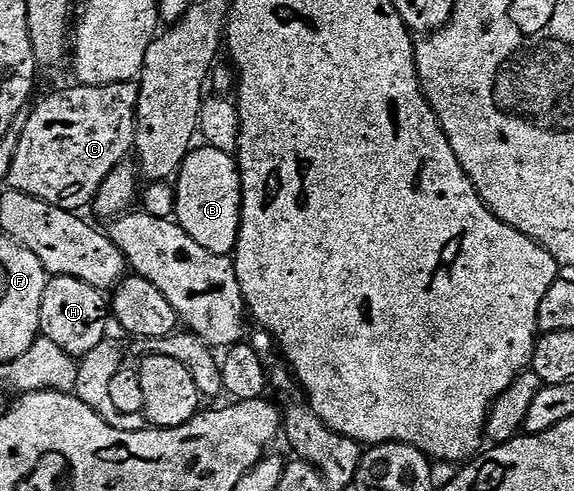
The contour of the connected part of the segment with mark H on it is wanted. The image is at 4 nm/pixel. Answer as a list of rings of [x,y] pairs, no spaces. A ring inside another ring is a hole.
[[[73,276],[48,277],[45,296],[41,296],[39,332],[42,337],[53,340],[53,344],[65,348],[65,352],[82,356],[93,352],[93,348],[108,337],[107,318],[109,322],[109,302],[104,291]]]

